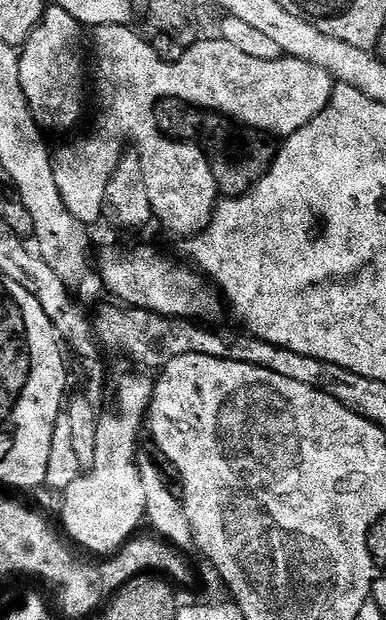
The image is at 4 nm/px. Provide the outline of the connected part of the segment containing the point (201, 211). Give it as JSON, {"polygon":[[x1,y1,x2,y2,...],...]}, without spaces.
{"polygon":[[126,24,94,29,95,92,99,95,99,117,95,120,95,129,88,136,83,136,80,140,65,145,60,152,54,153,57,190,61,190,61,198,65,200,65,206,69,206,69,214,73,214,73,218,77,218,82,224,94,226,103,216,105,190,125,151,123,143,132,140,135,143,132,144,134,151,138,152,143,163,152,217,156,221,160,220,173,235,190,238,207,227,220,199,219,187,213,178,207,156,198,143,169,140,163,135,157,119,157,105,160,102,194,104,197,108,225,116,247,128,265,132,272,138,286,138,313,122,313,118,317,118,317,114,327,108,331,101,333,81,328,72,321,70,321,66,294,60,291,56,283,56,278,60,249,58,249,54,241,54,241,50,229,46,229,42,222,38,200,39,190,45,177,62,170,64,163,62,154,52,152,45,147,40,143,41,133,29,134,27]]}

